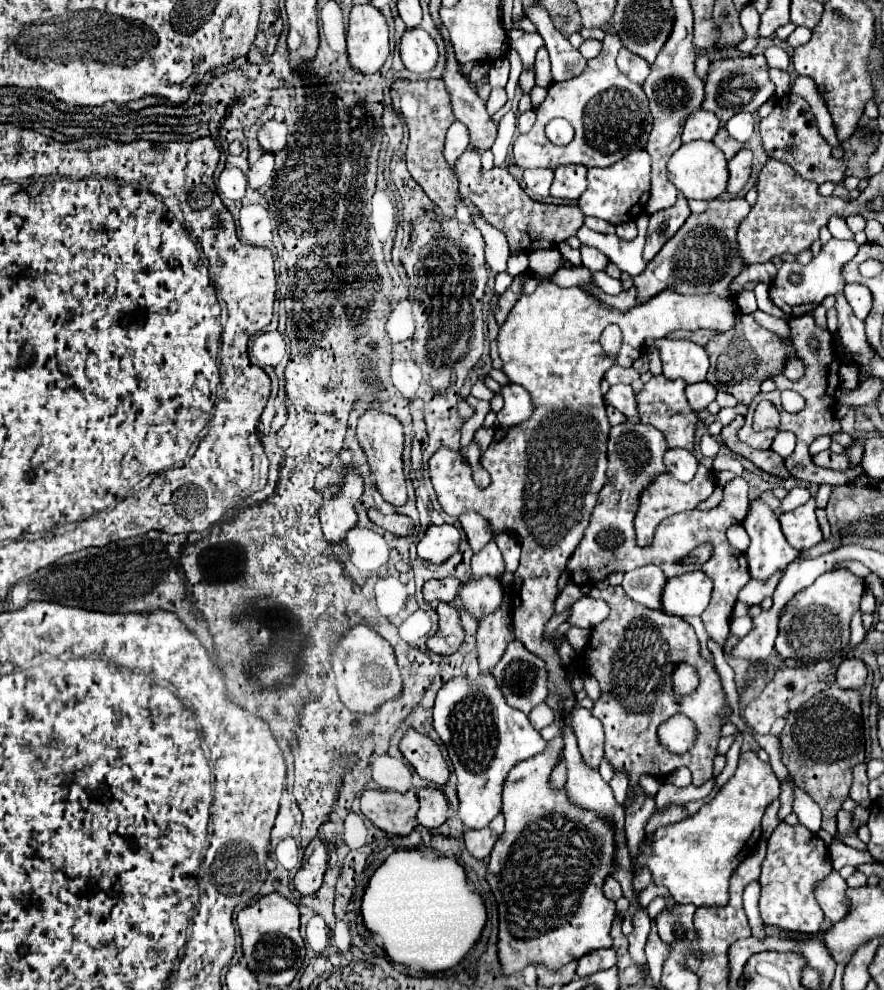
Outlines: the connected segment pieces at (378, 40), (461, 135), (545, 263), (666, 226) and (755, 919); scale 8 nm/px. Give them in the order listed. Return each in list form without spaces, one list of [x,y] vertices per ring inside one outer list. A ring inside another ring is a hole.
[[[370,4],[354,6],[346,34],[348,62],[360,74],[374,74],[390,54],[386,18]]]
[[[454,120],[452,128],[446,134],[446,150],[444,150],[446,160],[450,162],[452,168],[456,158],[468,148],[468,142],[470,142],[470,134],[466,132],[466,124],[462,124],[460,120]]]
[[[546,248],[546,250],[534,250],[530,252],[530,268],[528,272],[534,278],[546,278],[556,268],[560,268],[560,250],[558,248]]]
[[[678,194],[678,200],[674,206],[658,210],[650,216],[646,246],[644,246],[644,260],[646,262],[658,254],[658,248],[662,248],[678,232],[678,228],[686,222],[688,216],[690,216],[688,200],[682,194]]]
[[[750,882],[750,886],[744,890],[744,910],[746,910],[748,922],[752,926],[752,934],[766,938],[766,932],[762,932],[762,928],[760,928],[762,918],[760,918],[760,912],[758,912],[758,898],[760,898],[760,884]]]

